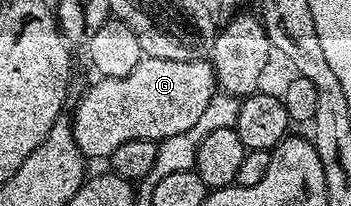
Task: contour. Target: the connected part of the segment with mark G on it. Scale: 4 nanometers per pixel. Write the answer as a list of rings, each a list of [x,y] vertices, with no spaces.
[[[143,57],[124,77],[97,80],[82,95],[78,108],[72,114],[74,140],[87,160],[102,159],[105,155],[113,153],[117,147],[125,143],[137,144],[139,141],[161,141],[172,137],[176,133],[184,133],[191,125],[196,125],[204,109],[208,109],[208,101],[216,94],[216,80],[214,77],[214,64],[206,59],[193,59],[192,61],[164,61],[163,59],[148,59]]]

